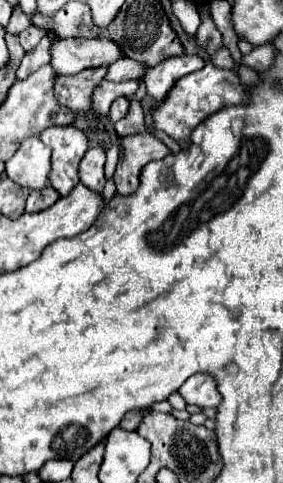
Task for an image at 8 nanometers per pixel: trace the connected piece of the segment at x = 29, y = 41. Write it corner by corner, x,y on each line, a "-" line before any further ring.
29,26
23,32
19,32
19,42
21,42
25,52
31,52
43,36
45,36
43,30
37,30
37,26

